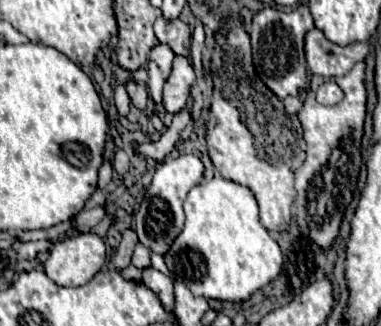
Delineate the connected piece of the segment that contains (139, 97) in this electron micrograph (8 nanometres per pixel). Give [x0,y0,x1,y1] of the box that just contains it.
[126,80,148,110]

